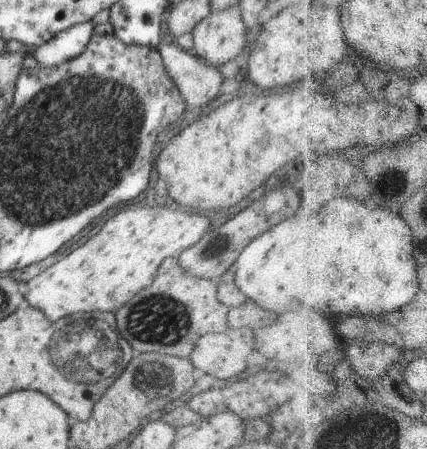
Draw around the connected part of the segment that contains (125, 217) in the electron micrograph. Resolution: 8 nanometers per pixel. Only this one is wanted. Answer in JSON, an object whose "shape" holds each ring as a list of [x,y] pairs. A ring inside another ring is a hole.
{"shape":[[[122,206],[120,208],[120,212],[118,214],[114,214],[104,226],[102,226],[102,230],[96,234],[96,236],[92,236],[86,244],[82,244],[82,246],[78,246],[74,252],[70,252],[66,258],[62,258],[62,260],[58,260],[54,266],[50,266],[48,270],[44,270],[42,274],[39,274],[35,278],[32,278],[26,286],[26,290],[22,290],[23,300],[32,308],[39,309],[45,316],[48,316],[48,320],[50,322],[56,322],[56,320],[60,320],[62,316],[70,316],[70,314],[76,314],[76,312],[94,312],[94,310],[100,310],[100,312],[106,312],[106,310],[118,310],[118,308],[122,308],[134,294],[138,294],[138,290],[142,290],[142,288],[146,288],[146,286],[150,286],[150,282],[156,278],[156,270],[158,270],[158,266],[162,264],[162,260],[166,258],[166,256],[172,256],[172,254],[176,254],[176,252],[180,252],[180,250],[184,250],[184,248],[188,248],[188,246],[192,246],[192,244],[196,244],[202,236],[204,236],[204,232],[210,228],[210,222],[208,222],[208,218],[206,216],[198,216],[198,214],[188,214],[188,212],[182,212],[182,210],[172,210],[172,208],[164,208],[164,206]]]}

